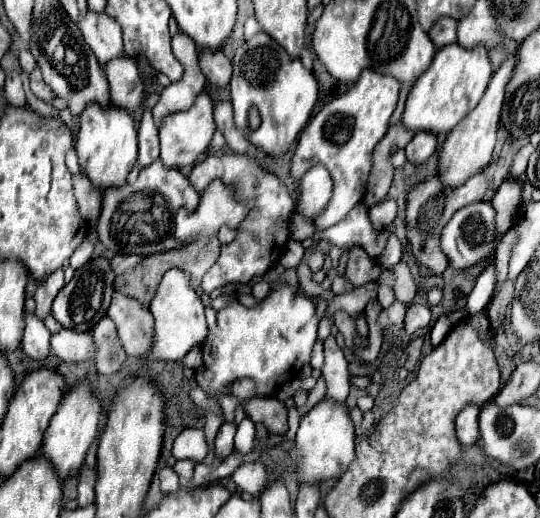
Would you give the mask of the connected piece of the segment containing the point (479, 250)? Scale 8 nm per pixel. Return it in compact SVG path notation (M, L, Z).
M477 202L461 208L449 224L441 232L441 250L449 262L449 268L463 272L471 266L477 266L493 256L497 244L497 232L495 232L495 210L489 202Z

